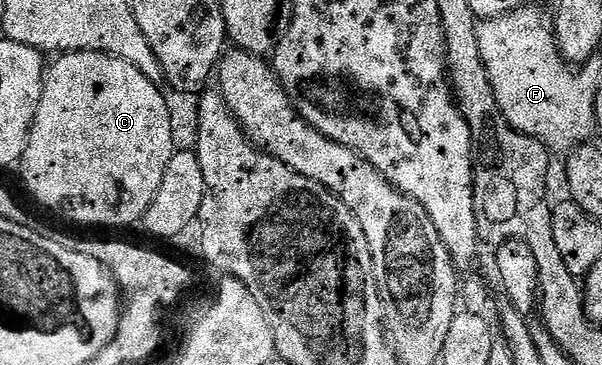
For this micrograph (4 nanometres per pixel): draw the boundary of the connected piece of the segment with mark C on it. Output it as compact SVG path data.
M65 53L57 56L56 61L47 66L42 87L42 99L38 103L38 111L32 120L32 130L28 132L28 145L24 156L18 162L18 170L24 176L24 185L28 193L40 205L45 205L52 213L73 221L76 225L132 225L143 218L150 207L154 195L158 195L158 187L162 183L162 175L166 175L166 167L172 154L177 152L178 145L172 138L172 113L168 110L168 101L163 97L161 86L155 85L134 63L126 63L126 59L111 57L105 53Z

